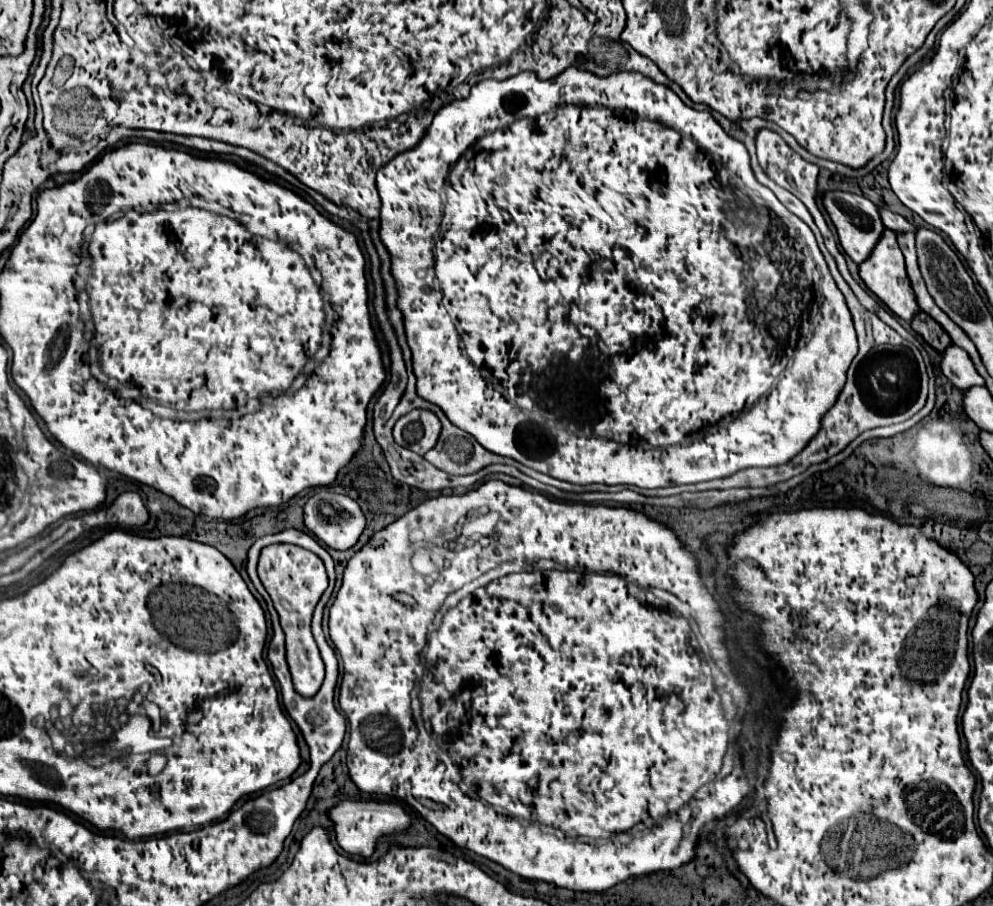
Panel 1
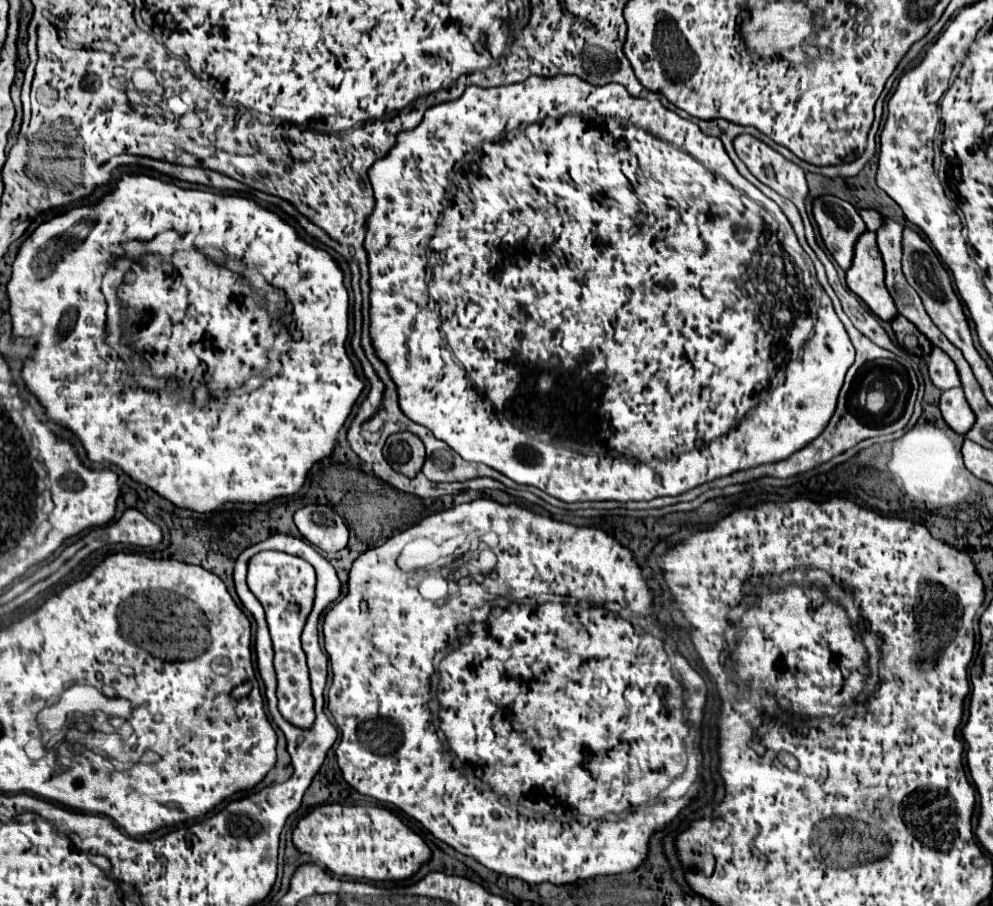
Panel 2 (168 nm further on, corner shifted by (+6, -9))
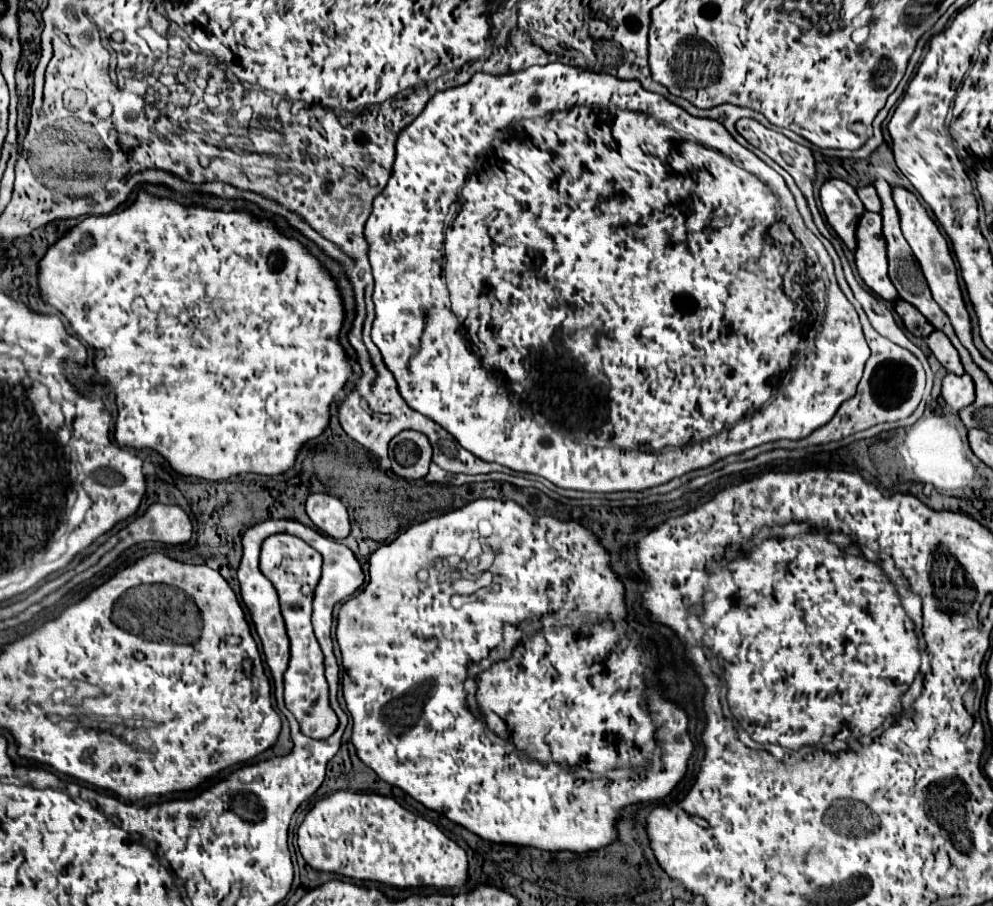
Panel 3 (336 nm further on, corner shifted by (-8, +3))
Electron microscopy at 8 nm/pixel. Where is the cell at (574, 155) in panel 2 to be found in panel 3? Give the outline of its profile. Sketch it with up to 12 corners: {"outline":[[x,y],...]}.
{"outline":[[477,73],[365,225],[411,409],[643,491],[855,395],[719,121]]}

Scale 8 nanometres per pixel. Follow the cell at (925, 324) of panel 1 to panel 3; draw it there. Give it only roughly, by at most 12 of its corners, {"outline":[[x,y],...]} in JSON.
{"outline":[[897,299],[895,311],[907,331],[927,337],[929,321],[913,305]]}

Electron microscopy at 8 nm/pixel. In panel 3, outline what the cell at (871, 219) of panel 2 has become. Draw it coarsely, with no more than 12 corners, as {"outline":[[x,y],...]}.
{"outline":[[873,185],[857,189],[867,211],[879,213],[879,195]]}

